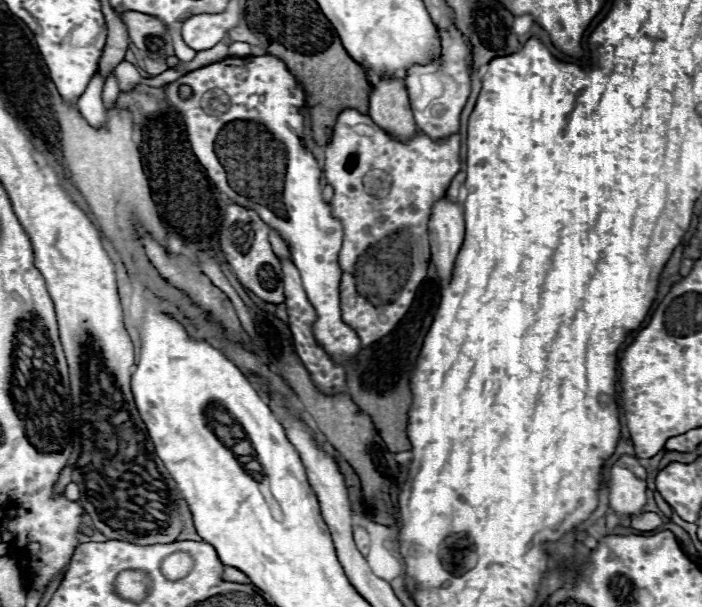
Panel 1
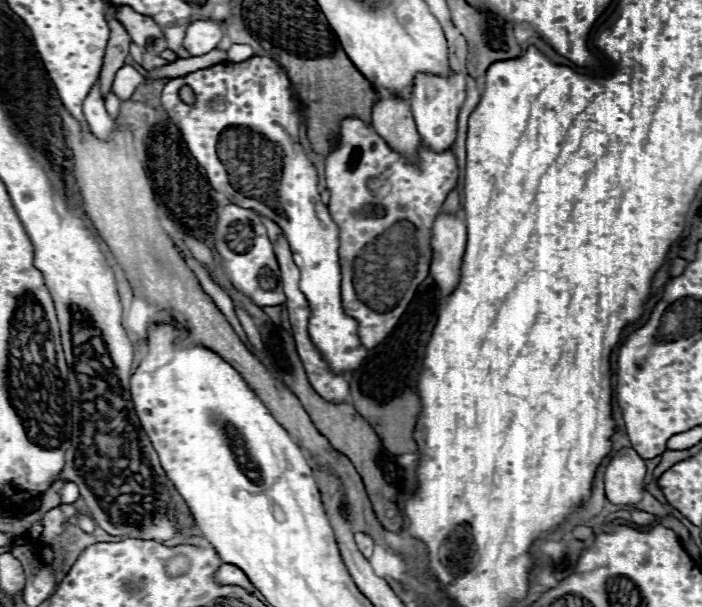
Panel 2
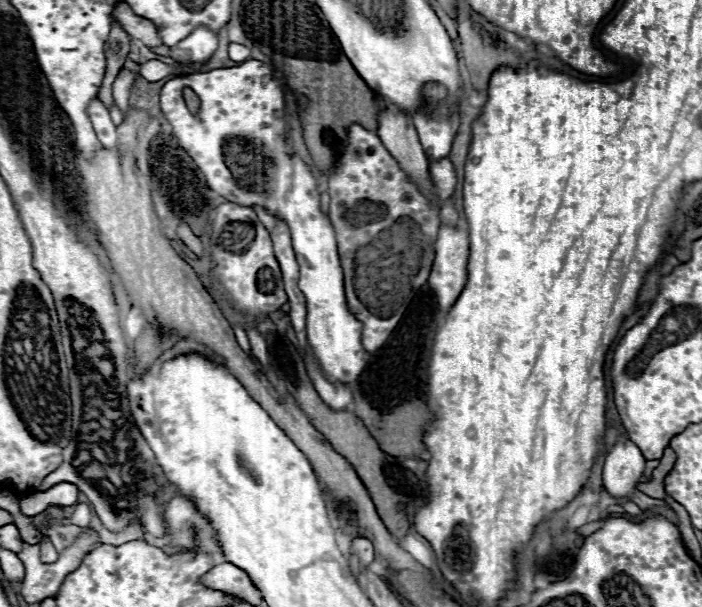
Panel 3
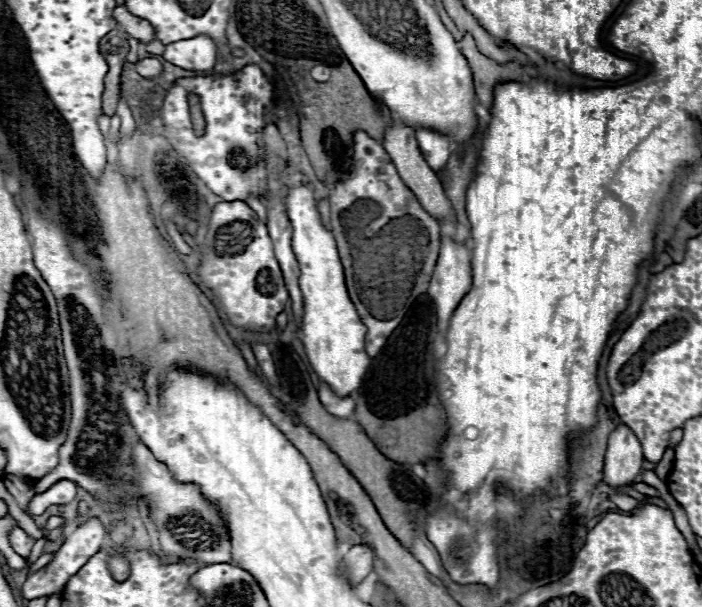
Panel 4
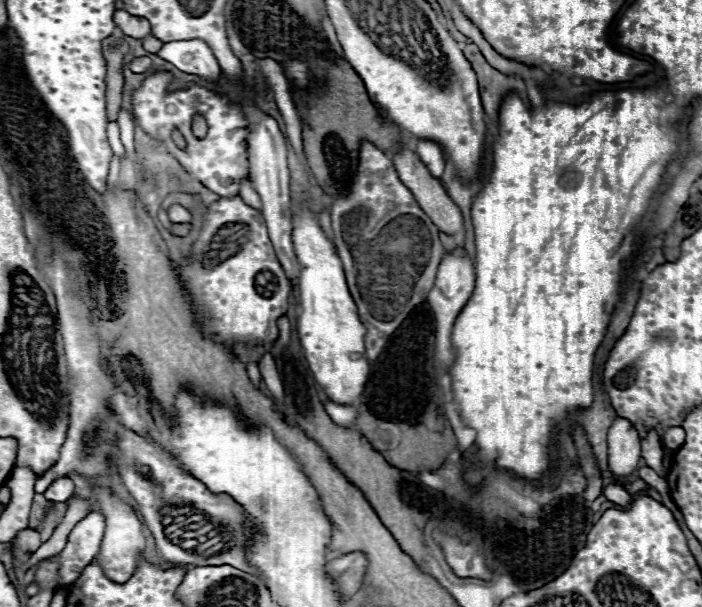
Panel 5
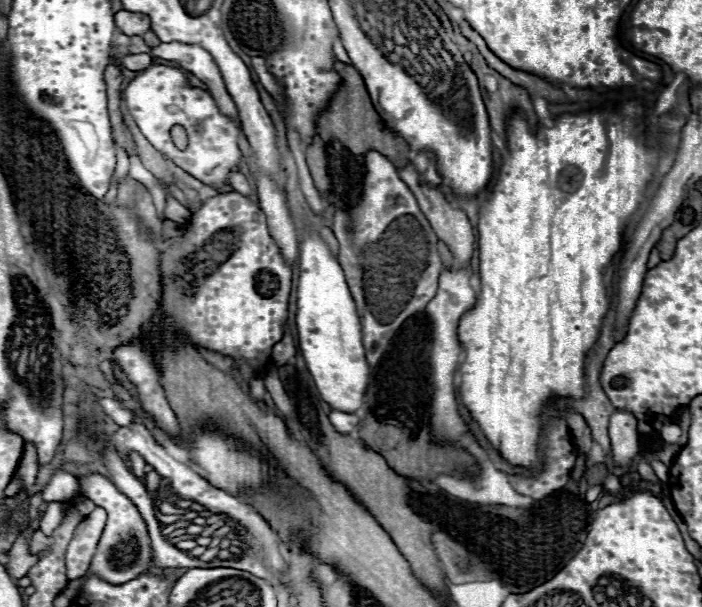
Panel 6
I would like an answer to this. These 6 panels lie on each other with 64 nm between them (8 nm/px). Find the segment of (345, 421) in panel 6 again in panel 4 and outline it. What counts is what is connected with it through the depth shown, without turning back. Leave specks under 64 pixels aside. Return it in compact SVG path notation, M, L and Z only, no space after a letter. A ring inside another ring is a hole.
M320 382L320 388L318 388L318 396L322 400L322 404L326 406L326 410L334 416L340 416L340 418L350 418L352 416L352 410L354 410L354 398L352 396L344 396L340 398L336 392L330 390L328 384Z

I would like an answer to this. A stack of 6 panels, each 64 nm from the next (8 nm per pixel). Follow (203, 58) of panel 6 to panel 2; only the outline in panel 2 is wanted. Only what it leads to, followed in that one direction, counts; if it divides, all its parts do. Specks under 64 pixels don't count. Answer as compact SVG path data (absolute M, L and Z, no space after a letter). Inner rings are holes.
M232 14L218 22L218 20L196 20L190 22L186 28L186 38L184 38L184 48L192 56L202 56L210 50L214 50L222 38L222 26L228 26L232 20Z

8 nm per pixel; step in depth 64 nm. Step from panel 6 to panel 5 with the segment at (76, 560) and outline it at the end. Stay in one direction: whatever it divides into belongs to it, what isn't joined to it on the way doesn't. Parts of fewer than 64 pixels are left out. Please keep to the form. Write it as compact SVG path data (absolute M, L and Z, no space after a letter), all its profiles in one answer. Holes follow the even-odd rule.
M88 514L70 532L64 550L58 554L58 588L72 584L96 558L104 538L102 514Z

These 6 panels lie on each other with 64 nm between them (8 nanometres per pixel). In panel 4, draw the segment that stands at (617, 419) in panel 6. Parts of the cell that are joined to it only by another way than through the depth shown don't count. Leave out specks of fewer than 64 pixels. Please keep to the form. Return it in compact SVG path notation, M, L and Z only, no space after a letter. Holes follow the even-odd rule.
M618 426L608 440L608 452L604 460L604 482L614 490L630 486L642 472L642 462L644 456L638 438L628 426Z

